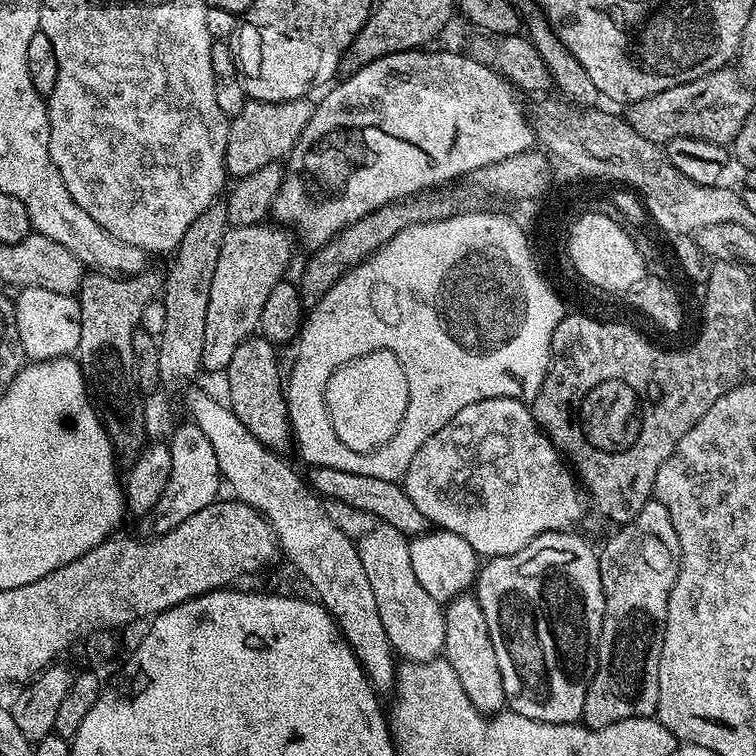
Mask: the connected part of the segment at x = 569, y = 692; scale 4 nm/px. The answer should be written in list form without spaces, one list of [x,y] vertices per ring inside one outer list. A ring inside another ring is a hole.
[[[572,530],[542,533],[514,554],[485,559],[476,573],[474,595],[478,606],[482,606],[482,615],[486,618],[486,630],[490,630],[490,642],[494,642],[494,654],[498,658],[498,670],[502,670],[502,686],[507,707],[518,714],[526,714],[526,718],[534,718],[538,722],[577,723],[583,717],[586,690],[597,669],[596,647],[604,621],[604,591],[600,577],[600,557],[595,547],[592,549],[582,537],[575,536],[575,534],[576,532]]]

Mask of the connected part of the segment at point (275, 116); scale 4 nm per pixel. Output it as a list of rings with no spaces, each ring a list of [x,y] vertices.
[[[311,99],[287,100],[286,102],[262,102],[249,100],[242,106],[242,114],[231,117],[226,142],[224,166],[227,175],[239,178],[262,170],[262,166],[283,161],[298,142],[302,130],[310,126],[316,104]]]

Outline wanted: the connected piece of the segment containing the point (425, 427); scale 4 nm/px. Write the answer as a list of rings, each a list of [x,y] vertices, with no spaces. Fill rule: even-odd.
[[[478,210],[461,211],[455,216],[445,220],[431,220],[425,224],[411,224],[402,234],[390,238],[388,244],[383,244],[379,252],[363,260],[361,264],[352,267],[345,276],[334,286],[330,286],[327,294],[311,305],[310,311],[305,315],[303,324],[300,325],[300,334],[295,341],[296,357],[292,360],[292,369],[287,369],[286,383],[284,384],[284,397],[288,407],[288,417],[292,427],[294,448],[300,451],[302,459],[312,468],[333,468],[334,470],[347,470],[349,474],[366,474],[369,478],[384,478],[386,482],[403,481],[406,470],[410,470],[410,458],[426,442],[426,438],[434,438],[458,410],[470,406],[476,400],[486,398],[514,398],[525,402],[531,401],[548,373],[548,363],[552,353],[552,335],[558,326],[558,306],[555,305],[553,296],[540,283],[539,276],[533,271],[533,267],[527,261],[527,254],[522,245],[522,238],[516,233],[516,227],[506,222],[501,222],[499,216],[483,216]],[[367,352],[389,352],[398,358],[402,370],[406,374],[406,386],[408,387],[408,401],[406,402],[406,414],[398,426],[396,433],[392,435],[381,448],[375,448],[372,452],[355,452],[350,450],[334,434],[334,426],[330,422],[328,407],[324,401],[328,380],[349,360],[364,356]]]

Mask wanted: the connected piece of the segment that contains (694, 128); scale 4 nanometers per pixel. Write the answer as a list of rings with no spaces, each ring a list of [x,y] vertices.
[[[725,66],[682,86],[670,86],[670,90],[662,90],[662,94],[627,105],[626,119],[642,138],[661,146],[674,138],[698,138],[728,146],[736,139],[738,130],[742,130],[746,114],[750,114],[754,103],[752,92],[753,89],[731,67]]]

